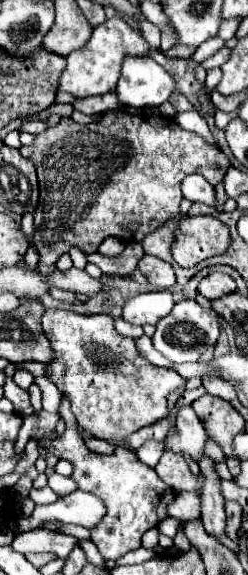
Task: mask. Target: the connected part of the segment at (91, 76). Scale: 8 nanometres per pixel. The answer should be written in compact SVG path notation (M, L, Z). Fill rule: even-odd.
M114 16L110 20L106 20L102 26L98 26L88 44L84 46L84 50L72 52L68 56L68 66L60 76L60 86L58 90L70 92L76 98L88 98L88 96L98 96L98 94L106 94L110 90L116 88L116 80L120 76L120 68L122 68L122 60L126 54L136 54L136 56L146 56L148 52L148 44L146 40L140 36L140 32L132 30L120 16Z

